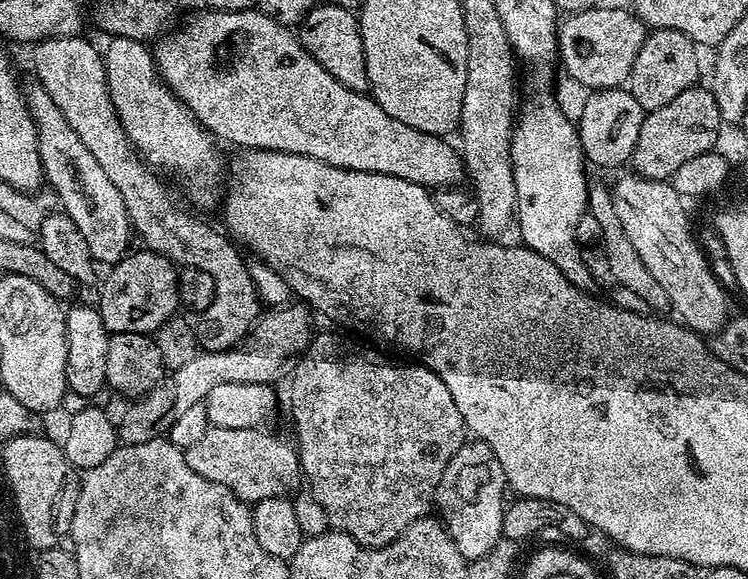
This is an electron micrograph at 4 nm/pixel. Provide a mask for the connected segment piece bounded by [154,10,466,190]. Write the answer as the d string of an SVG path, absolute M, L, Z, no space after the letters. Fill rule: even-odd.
M200 10L197 16L192 16L184 25L173 27L167 34L159 37L154 44L154 55L156 58L156 68L160 72L160 78L177 98L185 104L194 114L196 121L202 125L206 131L211 132L217 141L225 140L228 144L237 144L237 149L251 150L261 148L267 152L285 152L286 154L298 154L306 158L314 158L326 162L335 168L345 168L351 172L373 172L374 174L386 174L394 178L402 178L406 182L414 182L421 189L451 188L461 183L465 179L463 159L455 147L448 145L447 139L426 134L422 130L414 130L414 126L406 126L406 122L398 122L398 118L390 118L382 106L372 99L371 95L361 94L342 86L338 78L326 74L314 58L300 45L300 37L291 27L274 22L266 13L259 10L249 10L246 12L213 12L211 10Z

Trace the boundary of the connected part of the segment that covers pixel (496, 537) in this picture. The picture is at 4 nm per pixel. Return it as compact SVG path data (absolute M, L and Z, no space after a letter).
M473 439L465 442L450 458L446 470L442 470L442 478L436 487L435 507L440 508L439 519L448 529L454 546L458 546L458 554L462 554L465 562L482 558L502 539L503 516L506 509L506 481L504 471L494 458L494 450L481 440Z

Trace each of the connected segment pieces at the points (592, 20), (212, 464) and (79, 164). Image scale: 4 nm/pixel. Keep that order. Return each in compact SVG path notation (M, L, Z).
M593 6L581 12L571 13L561 28L559 25L559 63L560 60L564 63L565 70L584 90L627 85L634 58L638 58L638 50L642 50L642 42L646 42L649 29L638 19L635 12L624 8Z
M209 427L207 434L200 441L183 449L183 454L194 474L202 474L202 478L218 482L218 486L226 486L249 506L262 502L262 498L288 496L297 487L295 484L301 483L302 480L300 454L291 439L283 440L268 431L272 430Z
M38 84L25 91L28 112L36 126L37 152L45 181L58 195L59 203L82 233L86 246L97 265L111 266L119 263L128 254L132 239L132 227L129 222L122 194L106 175L94 154L83 145L78 134L71 130L65 116L55 106L54 100Z

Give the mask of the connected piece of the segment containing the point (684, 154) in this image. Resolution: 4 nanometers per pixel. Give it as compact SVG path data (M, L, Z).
M703 86L682 90L682 94L666 102L666 106L645 112L642 130L638 130L638 142L634 145L630 161L631 171L648 180L671 181L682 162L690 162L690 158L698 158L698 154L706 154L717 147L720 128L722 121L718 114L718 102L714 102L712 91Z

